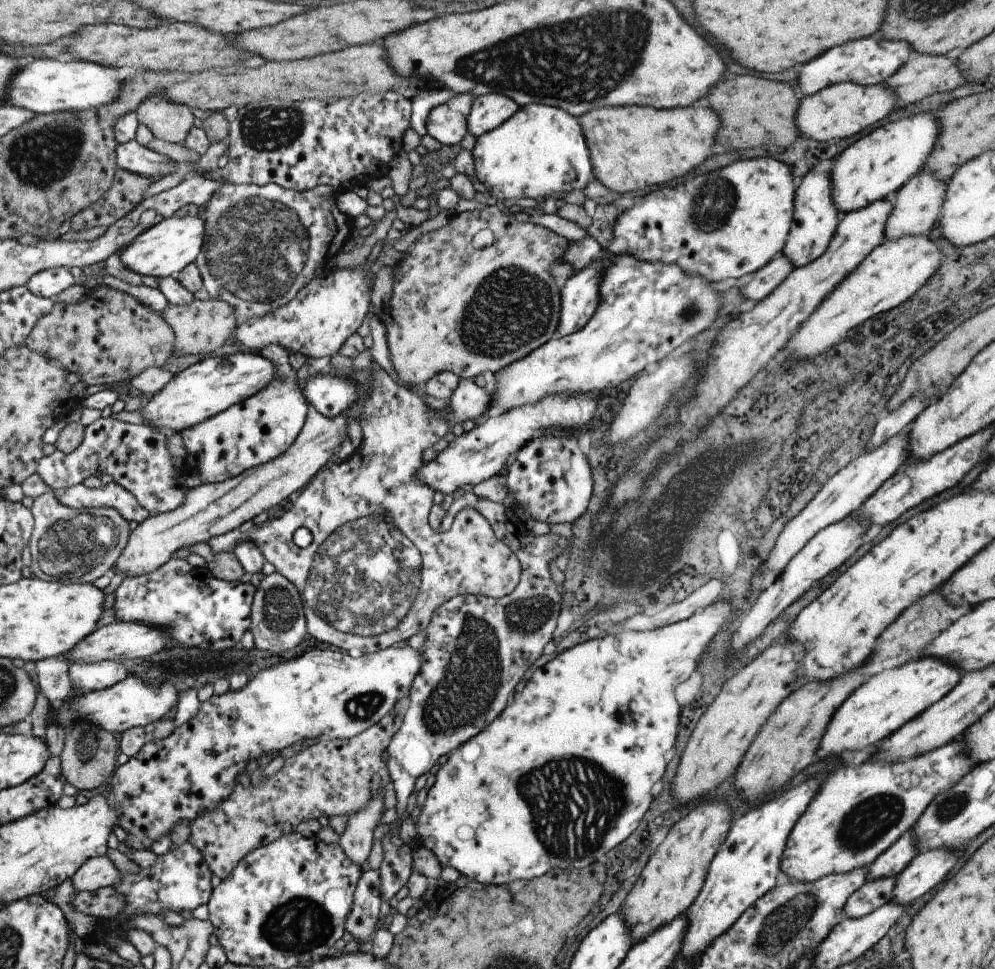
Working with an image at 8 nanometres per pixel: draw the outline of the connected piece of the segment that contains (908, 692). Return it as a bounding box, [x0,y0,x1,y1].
[816,657,963,760]

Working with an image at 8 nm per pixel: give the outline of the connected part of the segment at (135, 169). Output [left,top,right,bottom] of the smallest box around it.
[116,141,178,180]

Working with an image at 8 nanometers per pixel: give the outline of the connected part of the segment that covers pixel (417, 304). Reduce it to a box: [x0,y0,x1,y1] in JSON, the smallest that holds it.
[377,204,568,387]

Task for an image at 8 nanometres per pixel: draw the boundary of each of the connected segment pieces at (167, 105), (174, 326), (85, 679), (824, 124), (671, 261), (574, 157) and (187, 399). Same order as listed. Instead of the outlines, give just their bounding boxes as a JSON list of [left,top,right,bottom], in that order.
[[135,95,194,145],[162,298,237,356],[69,661,128,693],[794,83,895,142],[613,157,795,283],[471,103,594,202],[140,354,274,434]]

